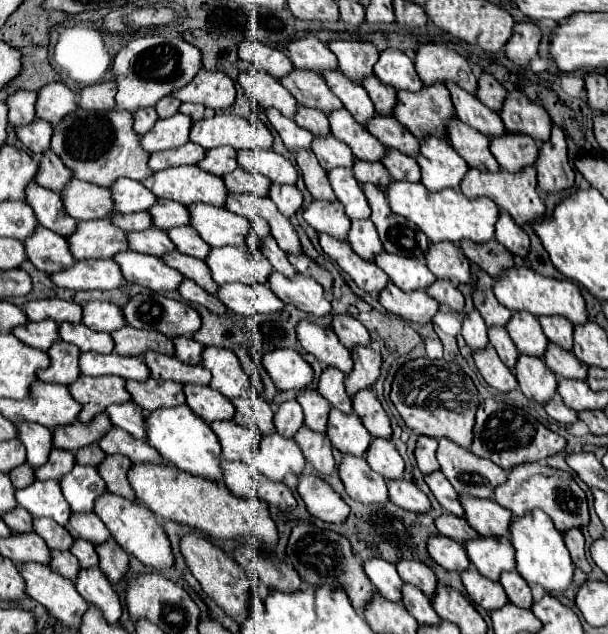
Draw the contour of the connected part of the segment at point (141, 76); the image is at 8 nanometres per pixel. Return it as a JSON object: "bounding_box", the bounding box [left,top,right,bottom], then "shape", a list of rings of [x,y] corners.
{"bounding_box":[113,37,201,111],"shape":[[[137,37],[129,41],[113,59],[113,79],[117,83],[117,107],[135,111],[139,107],[155,107],[161,97],[171,95],[171,91],[185,87],[195,73],[201,69],[201,53],[191,43],[181,37]]]}

